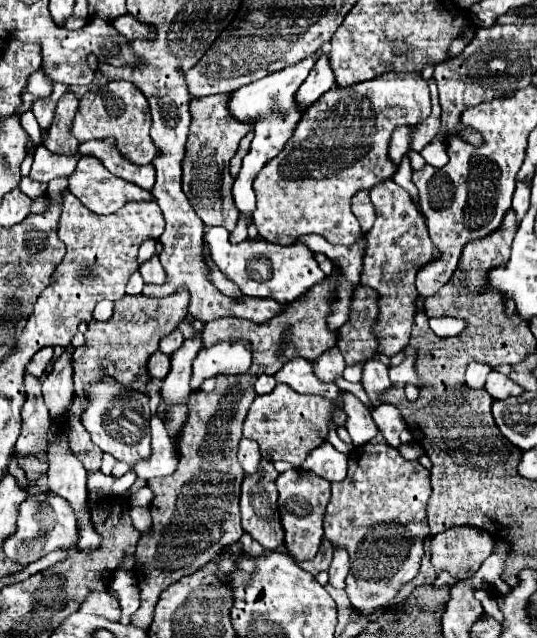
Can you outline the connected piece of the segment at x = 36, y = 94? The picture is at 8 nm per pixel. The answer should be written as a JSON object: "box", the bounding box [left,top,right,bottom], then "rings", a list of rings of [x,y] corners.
{"box":[17,68,51,114],"rings":[[[39,68],[39,72],[31,74],[31,80],[27,84],[27,92],[23,92],[23,108],[19,108],[17,114],[23,114],[37,98],[45,98],[51,94],[51,80],[43,74],[43,70]]]}

